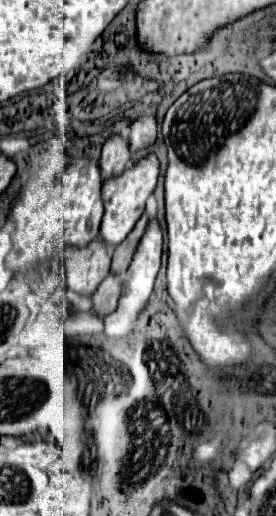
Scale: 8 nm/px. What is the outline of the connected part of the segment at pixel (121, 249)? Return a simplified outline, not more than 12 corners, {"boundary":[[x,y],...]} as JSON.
{"boundary":[[148,214],[140,216],[130,236],[114,250],[112,274],[124,276],[138,242],[146,232]]}

